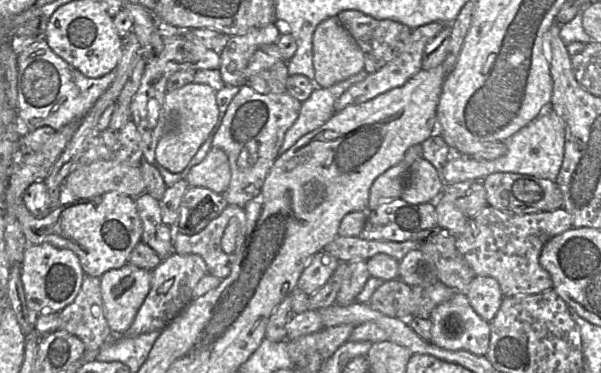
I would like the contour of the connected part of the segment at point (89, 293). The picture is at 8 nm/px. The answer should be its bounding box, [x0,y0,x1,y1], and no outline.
[58,275,113,352]

